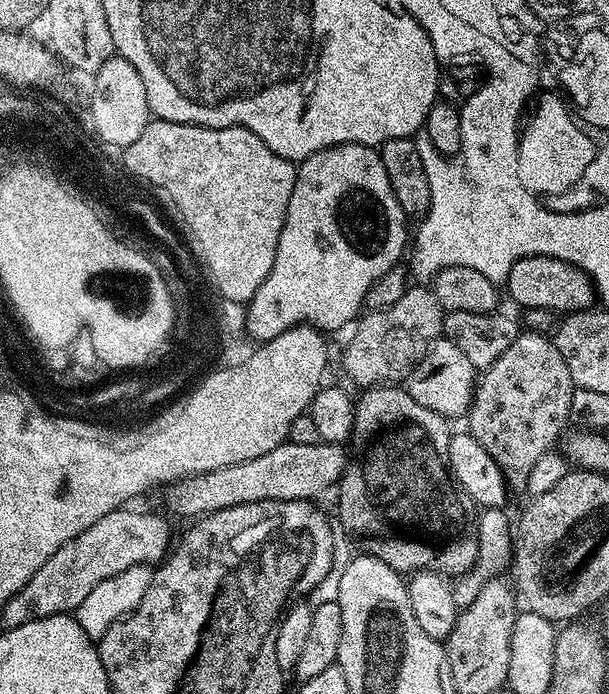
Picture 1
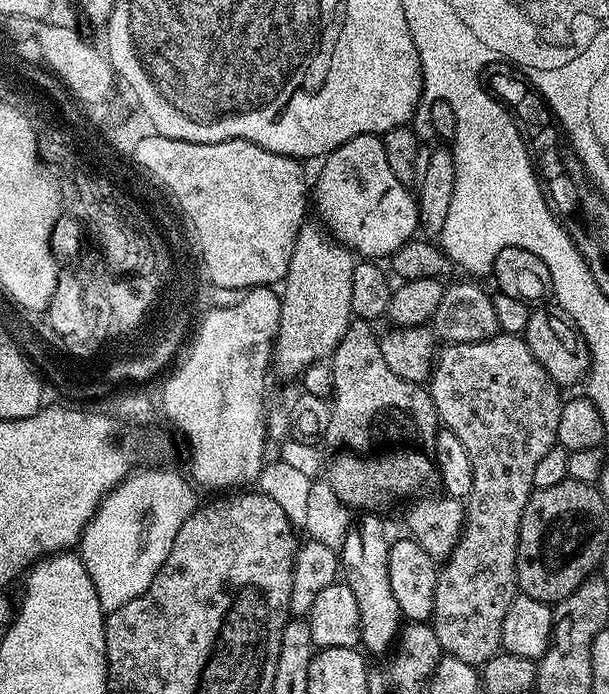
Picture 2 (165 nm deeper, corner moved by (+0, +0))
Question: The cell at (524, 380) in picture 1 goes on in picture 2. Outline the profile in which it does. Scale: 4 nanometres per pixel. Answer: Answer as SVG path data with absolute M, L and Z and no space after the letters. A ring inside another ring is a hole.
M497 334L482 342L448 344L441 347L436 357L436 362L432 365L432 375L428 377L426 387L432 396L436 413L440 415L441 425L447 431L453 432L462 442L472 467L472 485L470 486L470 494L466 497L466 507L464 509L464 531L460 533L460 541L456 543L447 560L439 565L436 574L436 589L434 590L434 610L432 611L430 623L438 634L441 649L447 655L473 666L483 666L491 656L497 655L501 651L502 622L506 618L506 610L510 610L510 602L518 594L516 555L518 554L518 542L520 541L522 510L526 510L526 502L534 491L532 483L534 482L534 470L538 467L538 461L546 455L546 450L550 450L556 444L558 414L562 403L561 389L550 378L547 370L538 362L538 358L534 358L534 354L530 354L530 346L524 341L523 335L520 334Z

